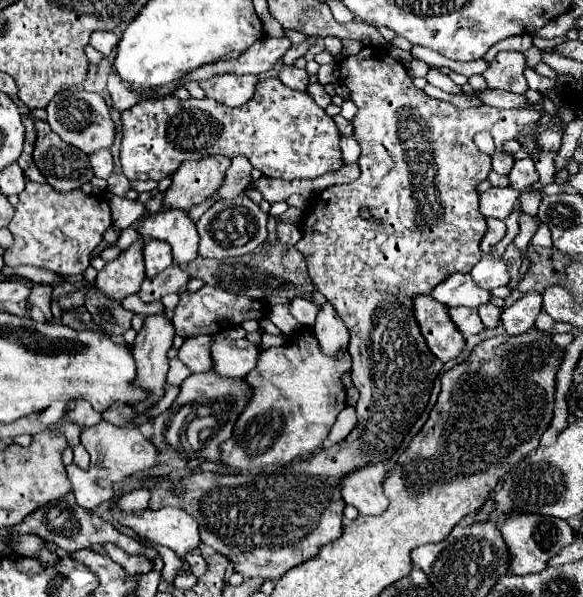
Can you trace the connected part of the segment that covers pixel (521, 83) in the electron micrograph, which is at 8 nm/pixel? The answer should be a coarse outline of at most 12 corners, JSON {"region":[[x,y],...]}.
{"region":[[502,51],[484,73],[488,89],[526,93],[522,53]]}

